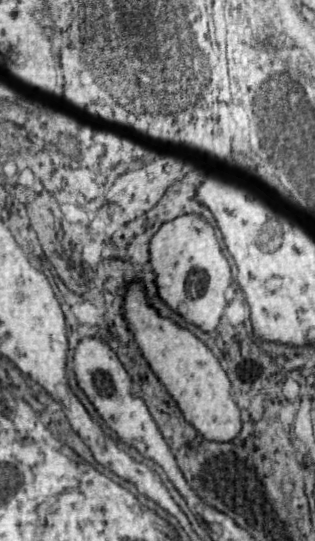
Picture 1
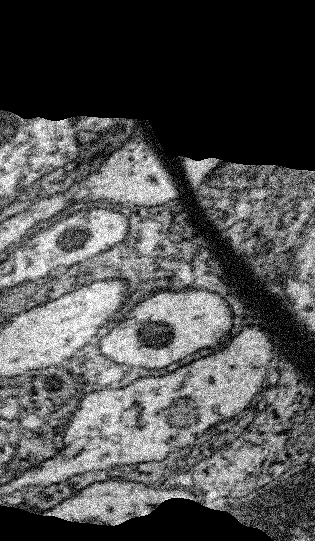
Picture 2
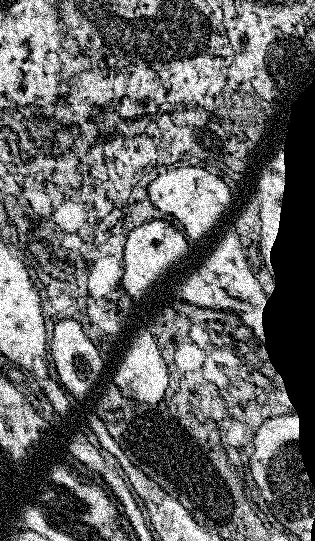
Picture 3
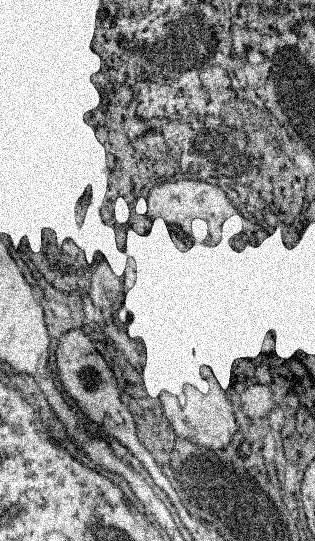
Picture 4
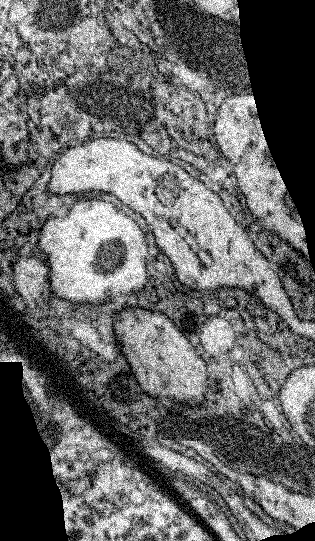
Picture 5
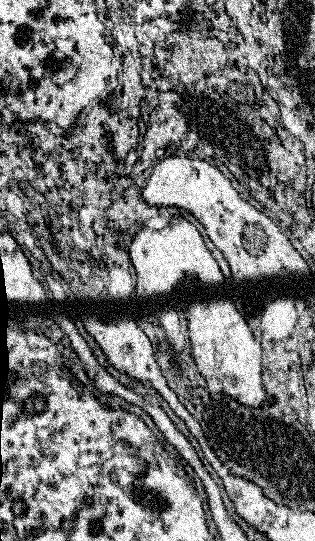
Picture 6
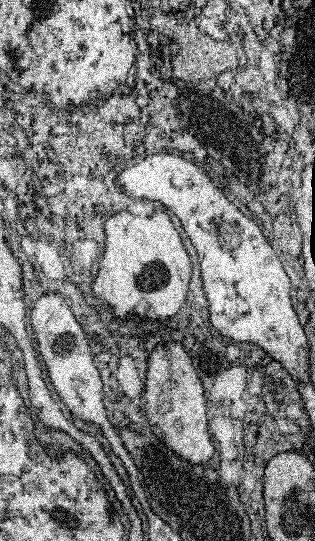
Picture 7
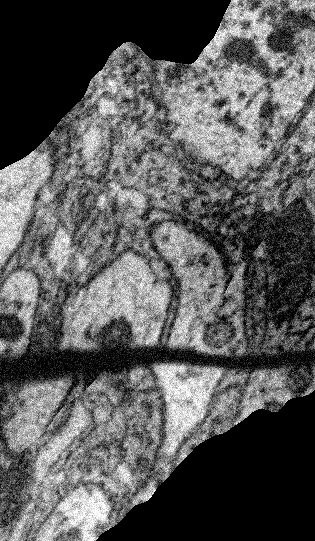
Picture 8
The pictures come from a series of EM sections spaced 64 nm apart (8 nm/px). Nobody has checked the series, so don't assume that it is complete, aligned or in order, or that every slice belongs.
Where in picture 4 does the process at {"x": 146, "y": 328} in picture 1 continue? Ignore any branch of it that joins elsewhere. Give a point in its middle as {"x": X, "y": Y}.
{"x": 196, "y": 406}

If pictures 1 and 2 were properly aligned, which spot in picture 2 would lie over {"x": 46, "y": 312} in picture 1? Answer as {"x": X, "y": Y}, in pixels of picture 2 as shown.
{"x": 160, "y": 191}

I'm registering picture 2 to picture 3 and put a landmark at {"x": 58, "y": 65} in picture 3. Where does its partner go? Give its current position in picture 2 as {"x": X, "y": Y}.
{"x": 312, "y": 303}

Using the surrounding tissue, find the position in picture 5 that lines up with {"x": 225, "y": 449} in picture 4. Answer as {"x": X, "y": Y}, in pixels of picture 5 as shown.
{"x": 201, "y": 389}

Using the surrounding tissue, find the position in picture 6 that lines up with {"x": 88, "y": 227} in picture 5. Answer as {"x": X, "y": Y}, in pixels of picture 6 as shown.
{"x": 176, "y": 244}

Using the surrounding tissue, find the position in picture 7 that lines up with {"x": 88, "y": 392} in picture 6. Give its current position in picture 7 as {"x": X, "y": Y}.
{"x": 33, "y": 413}

